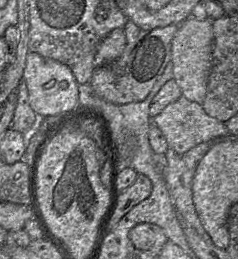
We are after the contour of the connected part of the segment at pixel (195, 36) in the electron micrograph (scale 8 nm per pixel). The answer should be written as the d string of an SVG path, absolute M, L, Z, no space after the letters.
M194 16L179 24L171 44L173 79L182 91L182 96L192 102L203 103L207 91L208 75L213 50L213 28L210 19L201 20Z

